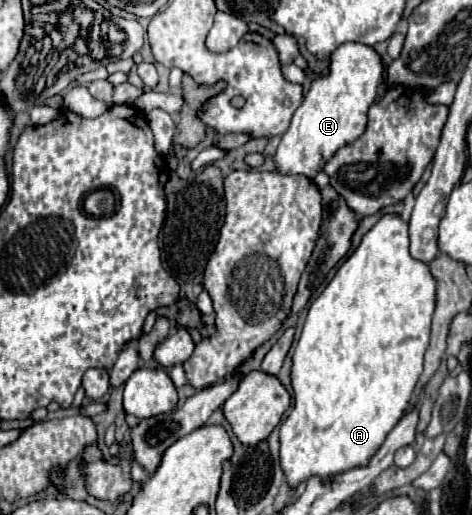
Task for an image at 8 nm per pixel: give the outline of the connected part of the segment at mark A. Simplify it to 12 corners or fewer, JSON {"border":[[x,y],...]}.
{"border":[[384,214],[308,308],[290,488],[364,466],[422,374],[436,278]]}

